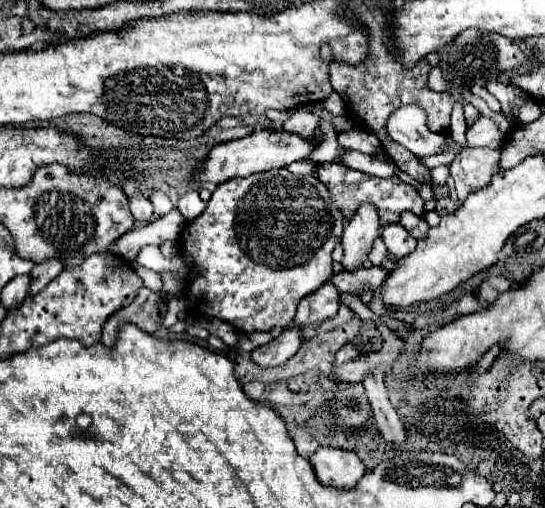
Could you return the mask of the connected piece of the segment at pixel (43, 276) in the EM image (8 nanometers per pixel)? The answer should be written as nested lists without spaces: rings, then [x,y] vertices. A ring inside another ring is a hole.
[[[50,258],[44,260],[40,264],[36,264],[36,268],[30,272],[32,284],[30,284],[30,294],[38,294],[50,280],[54,280],[60,272],[64,270],[62,262],[58,258]]]

